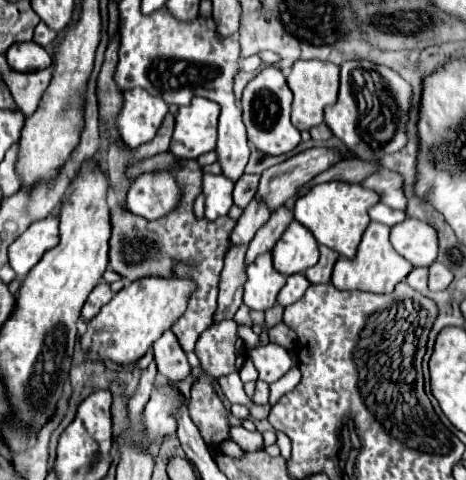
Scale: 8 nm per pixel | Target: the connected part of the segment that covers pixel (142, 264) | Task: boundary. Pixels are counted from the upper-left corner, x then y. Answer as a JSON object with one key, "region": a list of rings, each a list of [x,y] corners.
{"region":[[[175,157],[175,165],[167,171],[173,171],[175,181],[181,189],[179,205],[161,219],[147,221],[123,207],[111,209],[111,239],[109,239],[109,267],[129,281],[143,277],[189,277],[195,281],[195,291],[189,297],[187,311],[171,327],[185,351],[193,351],[199,335],[211,325],[211,315],[217,307],[217,283],[223,269],[223,257],[227,253],[227,239],[235,221],[229,217],[219,217],[217,221],[197,219],[193,213],[195,197],[201,193],[203,171],[195,159]]]}

